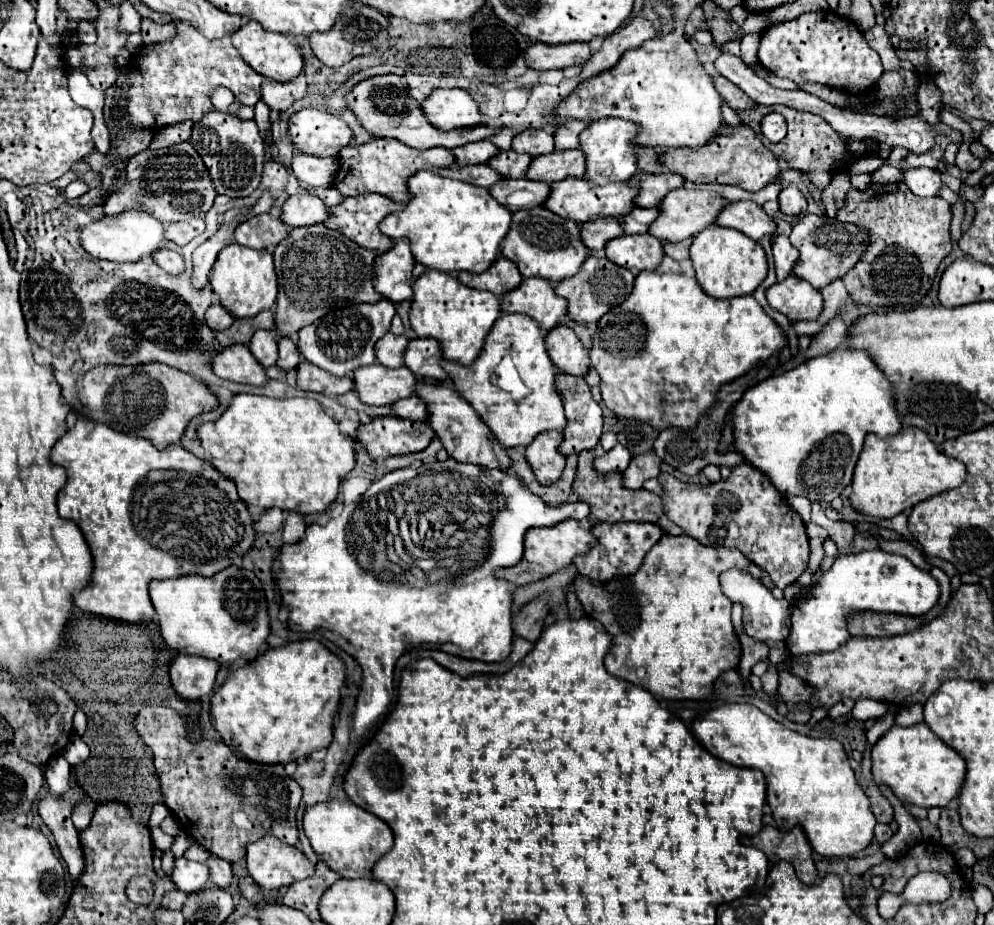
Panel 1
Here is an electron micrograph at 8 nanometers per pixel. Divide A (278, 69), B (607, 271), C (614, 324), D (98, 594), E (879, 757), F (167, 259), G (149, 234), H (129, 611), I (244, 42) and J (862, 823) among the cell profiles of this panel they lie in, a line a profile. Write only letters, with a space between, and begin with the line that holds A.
A I
B
C
D H
E
F
G
J

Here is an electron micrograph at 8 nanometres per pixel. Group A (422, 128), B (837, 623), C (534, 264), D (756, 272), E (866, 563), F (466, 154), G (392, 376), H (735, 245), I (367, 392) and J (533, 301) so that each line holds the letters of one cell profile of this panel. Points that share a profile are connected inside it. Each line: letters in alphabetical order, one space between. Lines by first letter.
A
B E
C
D H
F
G I
J

